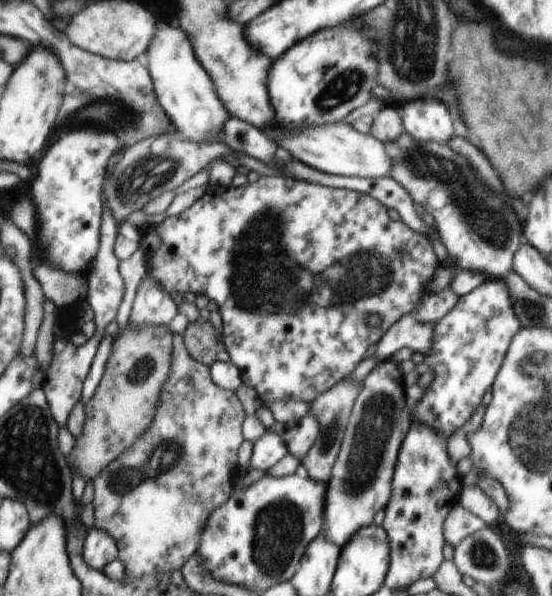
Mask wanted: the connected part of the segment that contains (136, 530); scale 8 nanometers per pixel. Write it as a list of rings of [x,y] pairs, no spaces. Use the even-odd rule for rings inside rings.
[[[172,334],[172,337],[169,373],[167,373],[165,383],[161,385],[161,391],[159,391],[159,407],[157,407],[157,413],[155,413],[155,423],[151,423],[151,427],[147,429],[147,435],[141,435],[131,447],[127,447],[117,459],[114,459],[109,466],[103,469],[97,478],[90,481],[94,491],[92,499],[94,524],[92,527],[109,532],[117,541],[118,559],[123,563],[126,577],[139,578],[145,575],[167,575],[171,569],[179,569],[187,561],[187,557],[195,549],[198,549],[199,535],[202,534],[203,527],[206,526],[206,521],[210,517],[211,511],[215,507],[222,506],[227,501],[229,493],[231,493],[229,479],[231,479],[235,463],[237,463],[237,447],[243,441],[241,423],[245,415],[243,415],[243,409],[241,409],[237,397],[231,391],[219,387],[214,383],[214,380],[211,380],[210,366],[199,363],[191,357],[186,350],[185,340],[182,338],[182,335]]]

